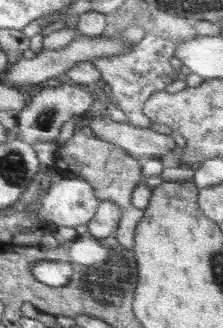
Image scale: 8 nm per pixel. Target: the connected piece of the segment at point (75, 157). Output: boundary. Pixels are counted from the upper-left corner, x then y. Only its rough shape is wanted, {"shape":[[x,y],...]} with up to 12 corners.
{"shape":[[88,124],[54,152],[63,176],[128,209],[143,166]]}

